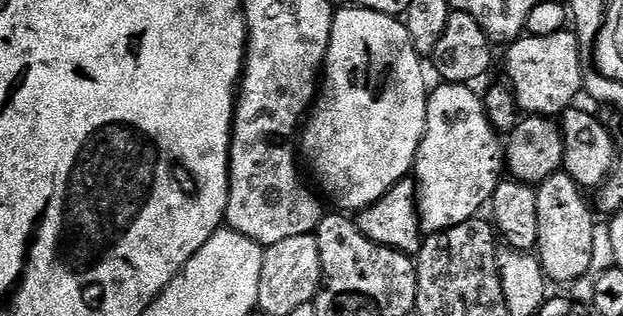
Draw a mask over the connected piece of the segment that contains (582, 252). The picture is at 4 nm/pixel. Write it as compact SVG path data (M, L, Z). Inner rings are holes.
M567 173L551 176L536 187L539 204L539 240L536 253L550 283L572 284L588 275L595 248L595 210L585 203L586 191Z

